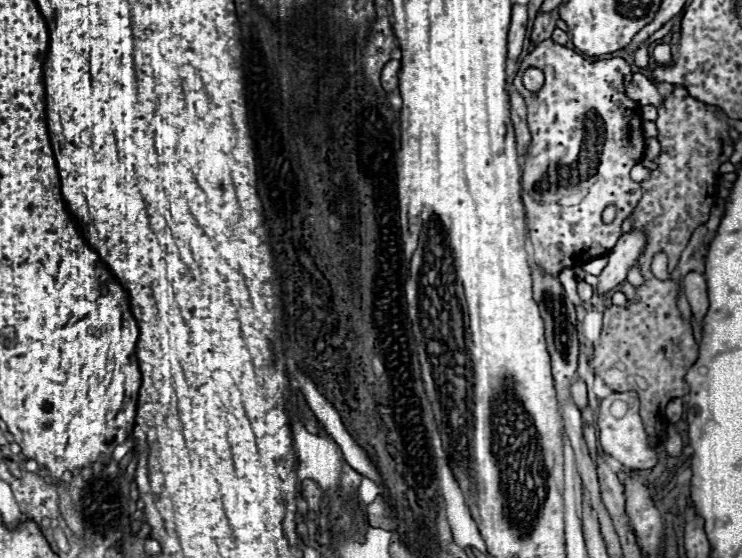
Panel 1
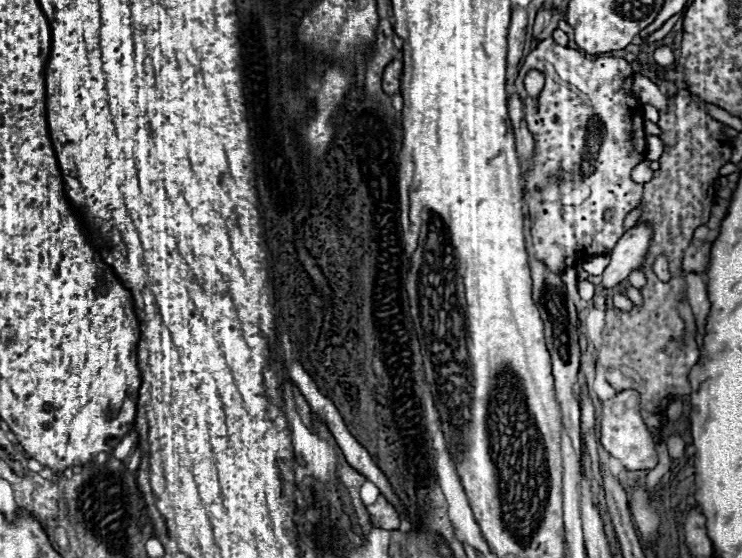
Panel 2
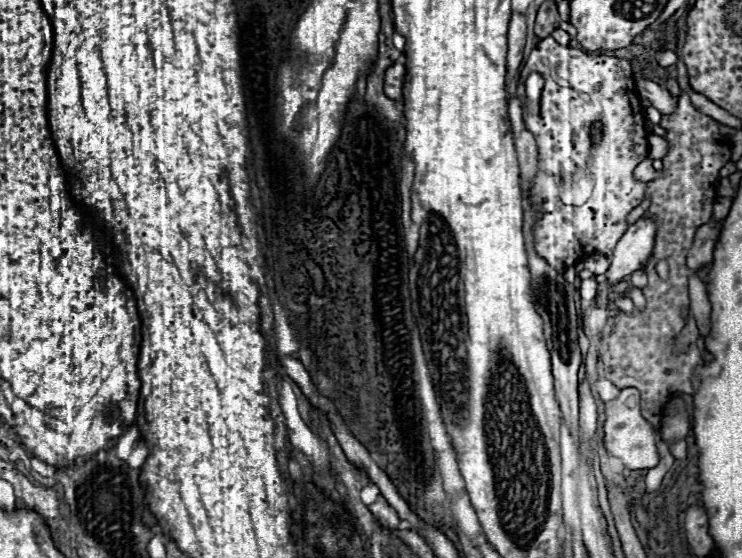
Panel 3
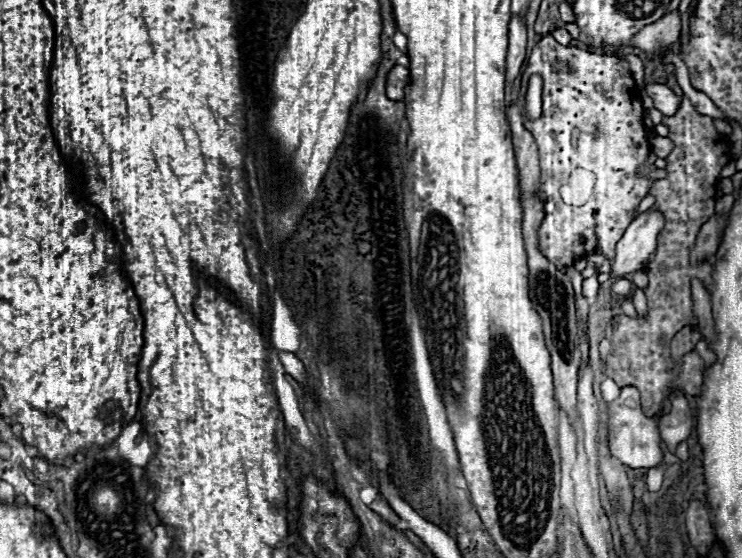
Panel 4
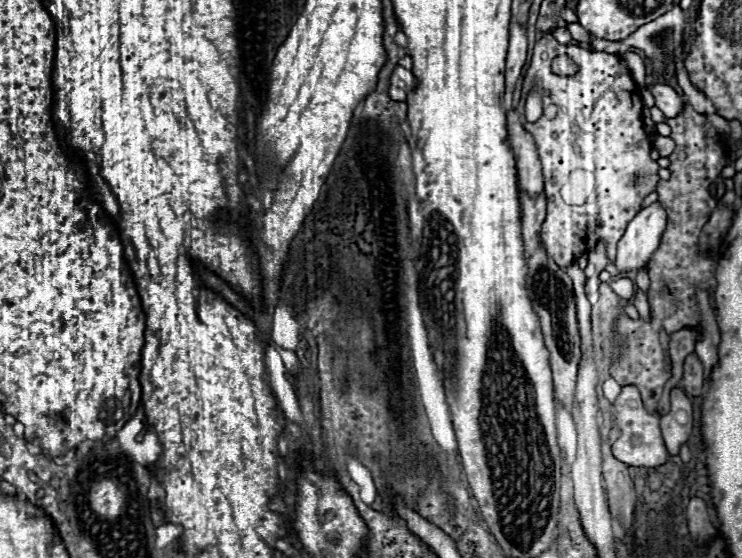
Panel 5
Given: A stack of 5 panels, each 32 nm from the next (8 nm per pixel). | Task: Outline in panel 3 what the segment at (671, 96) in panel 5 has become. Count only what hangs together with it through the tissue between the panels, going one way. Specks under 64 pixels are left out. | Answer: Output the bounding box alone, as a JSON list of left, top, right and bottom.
[636,78,678,114]

